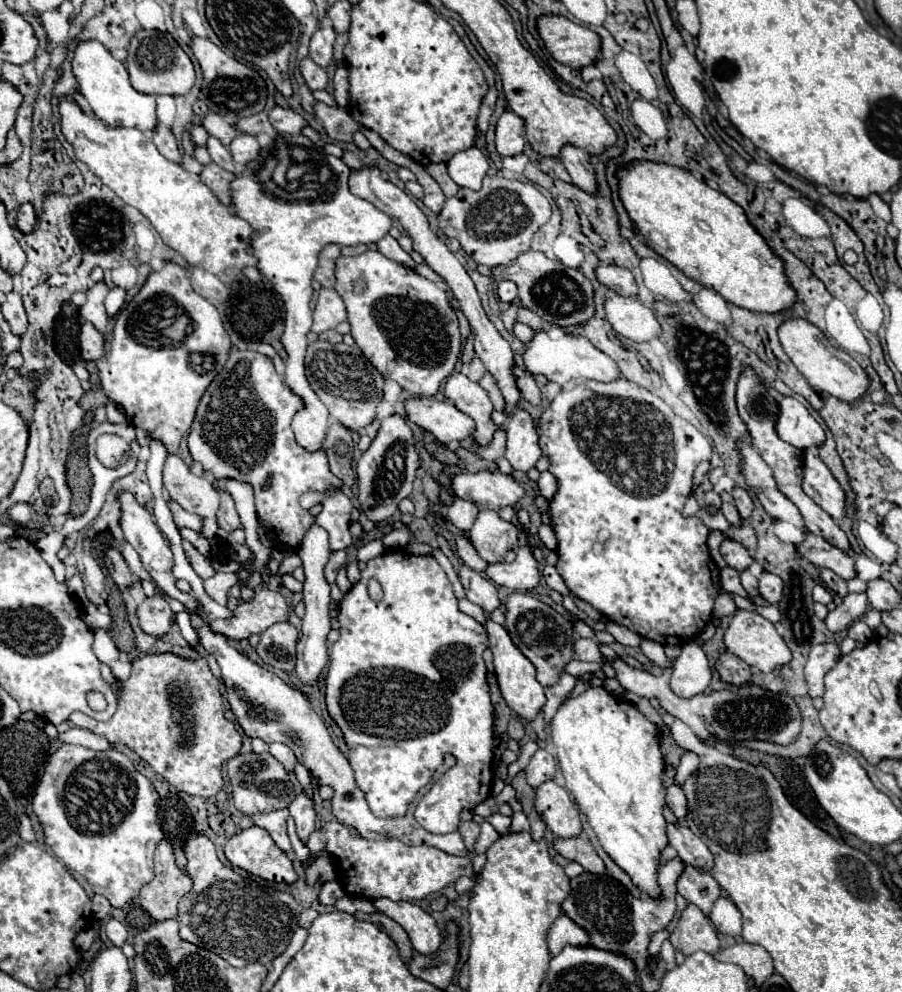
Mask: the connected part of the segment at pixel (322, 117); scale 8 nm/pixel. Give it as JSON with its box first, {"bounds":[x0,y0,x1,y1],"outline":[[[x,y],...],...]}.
{"bounds":[315,103,359,143],"outline":[[[317,103],[315,105],[315,115],[319,117],[319,121],[325,127],[325,133],[333,141],[351,143],[353,133],[359,129],[359,123],[351,117],[349,109],[345,109],[345,107],[329,107],[325,103]]]}

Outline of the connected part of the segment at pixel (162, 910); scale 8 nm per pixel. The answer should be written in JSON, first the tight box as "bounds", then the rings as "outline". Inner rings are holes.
{"bounds":[139,839,193,921],"outline":[[[163,839],[155,849],[155,877],[139,895],[141,907],[157,921],[177,917],[177,903],[191,887],[193,879],[185,869],[177,867],[171,843]]]}

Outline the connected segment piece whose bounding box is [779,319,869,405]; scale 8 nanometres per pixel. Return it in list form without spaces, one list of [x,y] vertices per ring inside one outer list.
[[[795,319],[787,321],[779,327],[779,339],[785,349],[785,353],[791,357],[793,365],[803,373],[803,377],[809,381],[809,385],[823,395],[837,397],[839,401],[853,403],[861,399],[869,391],[869,375],[863,371],[863,367],[845,351],[835,349],[829,339],[809,321]]]

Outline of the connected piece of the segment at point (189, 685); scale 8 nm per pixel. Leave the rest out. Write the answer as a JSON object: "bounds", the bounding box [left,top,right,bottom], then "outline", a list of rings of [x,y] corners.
{"bounds":[69,653,243,797],"outline":[[[175,653],[143,655],[133,661],[133,671],[129,679],[120,685],[117,684],[106,664],[101,664],[100,672],[104,681],[113,687],[119,699],[119,707],[115,715],[109,721],[95,721],[83,713],[73,713],[69,717],[71,723],[105,737],[109,743],[127,745],[179,791],[199,795],[199,797],[211,797],[219,793],[219,789],[223,787],[223,775],[221,775],[223,763],[239,755],[243,745],[243,733],[239,725],[227,719],[223,713],[223,697],[219,691],[219,681],[213,677],[207,659],[203,657],[185,659]]]}

